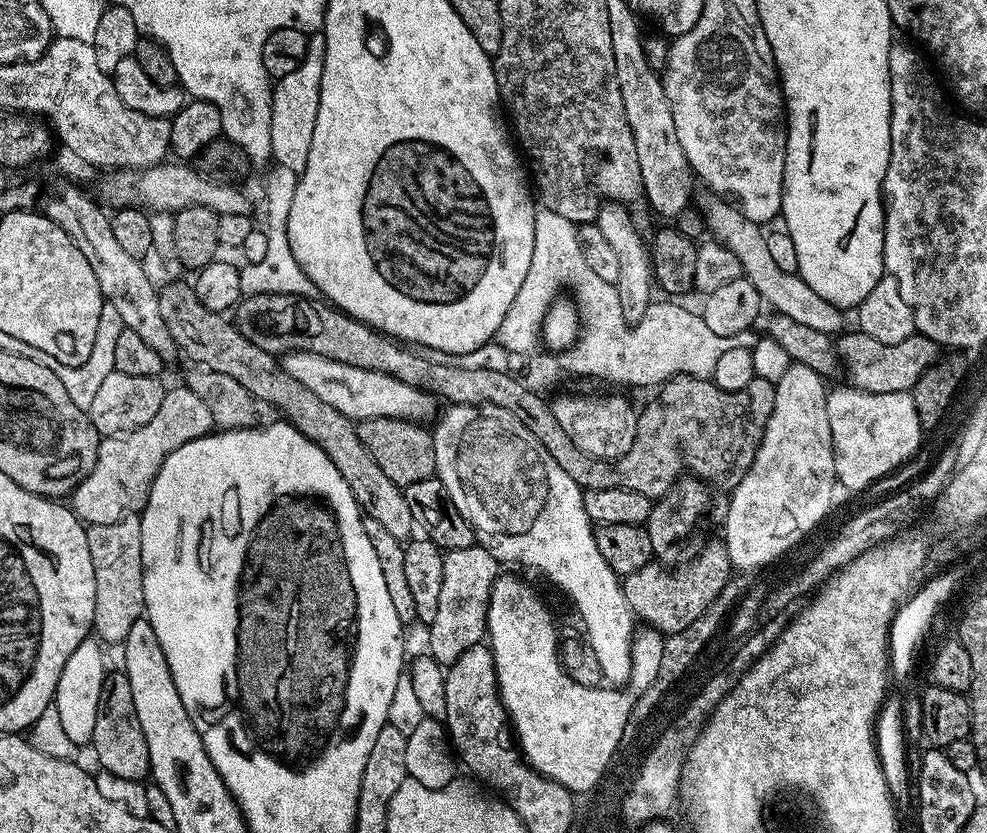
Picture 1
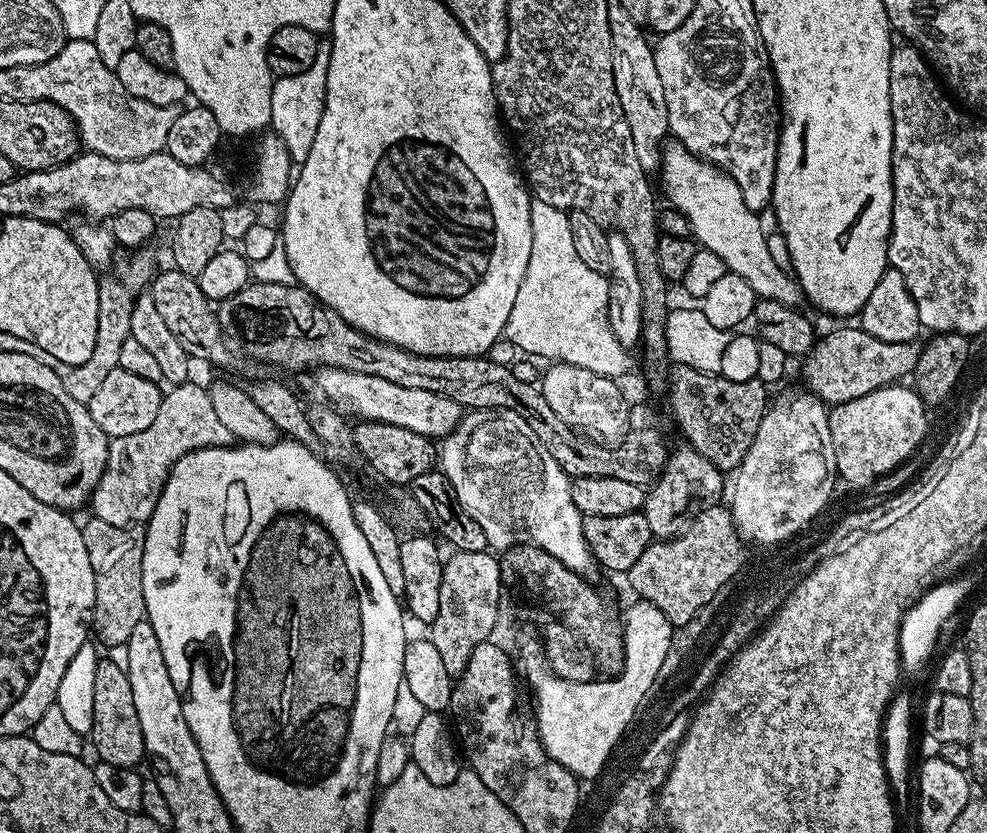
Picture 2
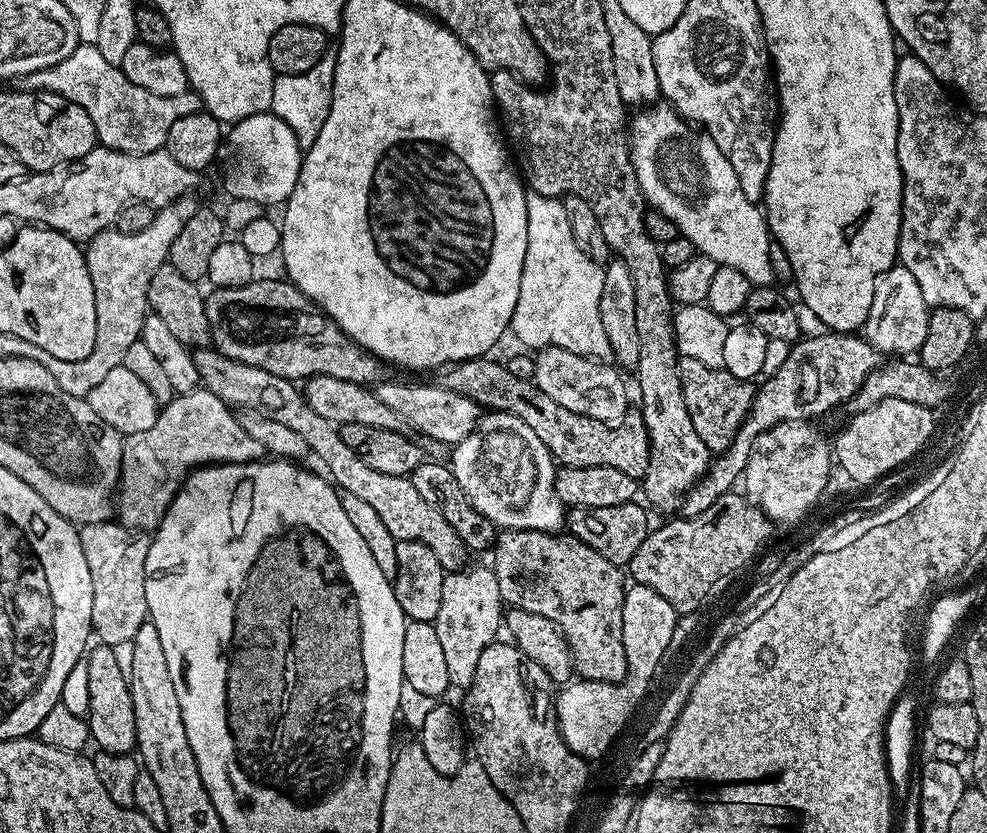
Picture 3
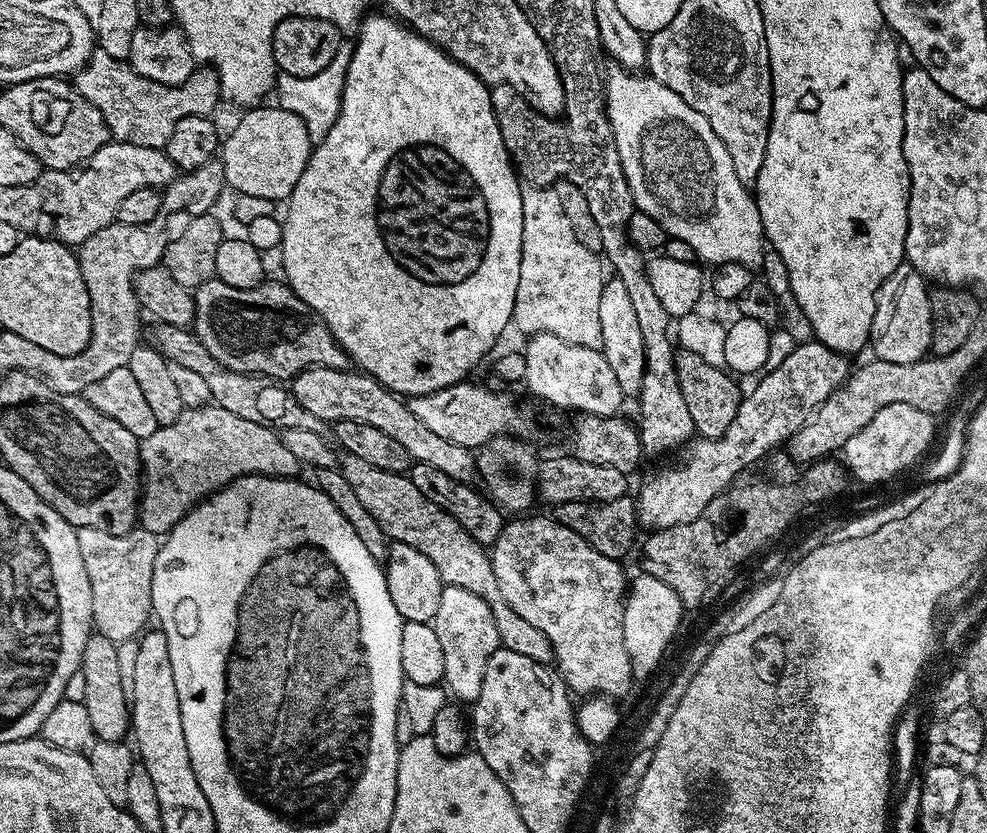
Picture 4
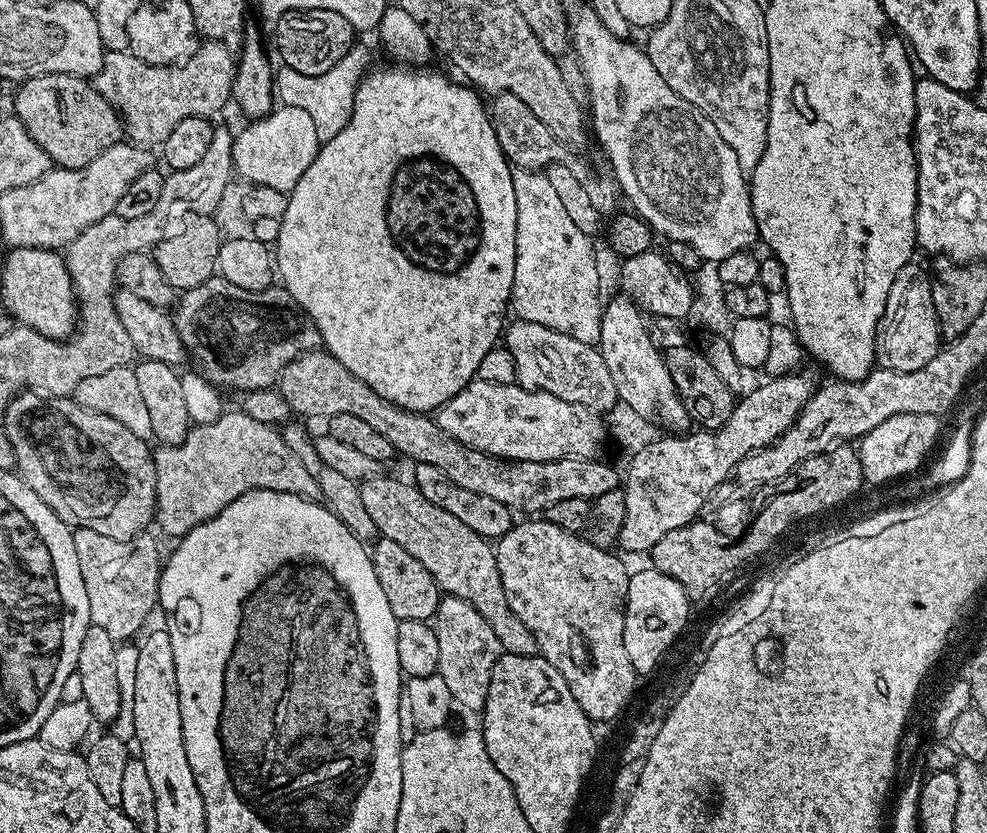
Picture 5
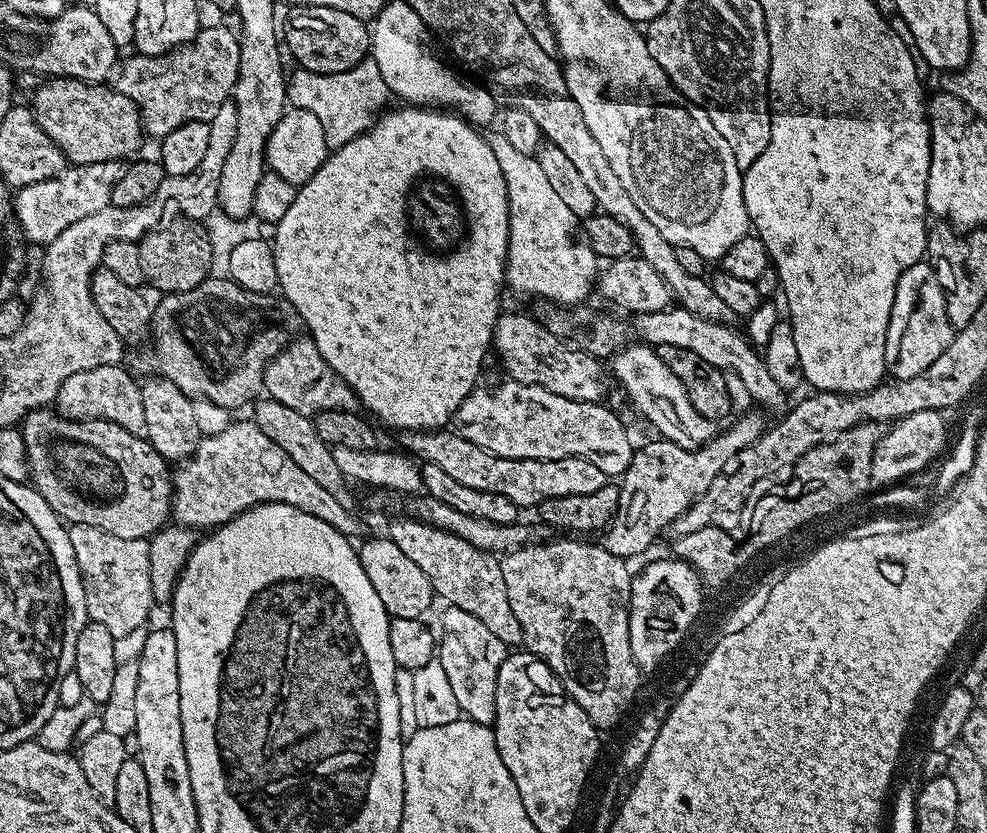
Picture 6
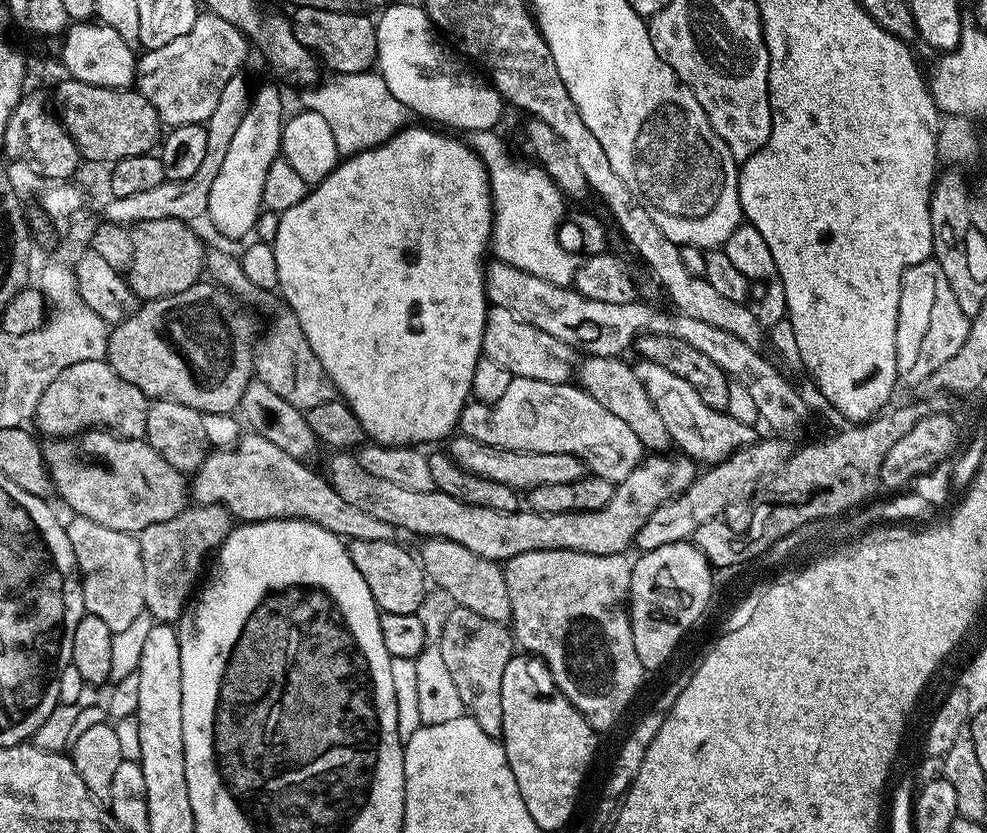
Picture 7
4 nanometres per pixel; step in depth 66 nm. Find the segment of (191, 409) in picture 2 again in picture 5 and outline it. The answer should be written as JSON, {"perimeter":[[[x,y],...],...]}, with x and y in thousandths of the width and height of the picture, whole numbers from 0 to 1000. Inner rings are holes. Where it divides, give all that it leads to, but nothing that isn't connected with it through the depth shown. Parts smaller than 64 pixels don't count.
{"perimeter":[[[246,492],[228,493],[226,499],[212,509],[195,511],[187,528],[180,534],[162,535],[154,549],[158,565],[158,617],[157,633],[162,633],[173,646],[187,643],[197,631],[217,622],[237,598],[253,588],[282,588],[290,593],[302,593],[308,600],[324,600],[322,579],[314,574],[314,564],[302,555],[298,540],[290,535],[287,522],[277,510],[257,507]]]}

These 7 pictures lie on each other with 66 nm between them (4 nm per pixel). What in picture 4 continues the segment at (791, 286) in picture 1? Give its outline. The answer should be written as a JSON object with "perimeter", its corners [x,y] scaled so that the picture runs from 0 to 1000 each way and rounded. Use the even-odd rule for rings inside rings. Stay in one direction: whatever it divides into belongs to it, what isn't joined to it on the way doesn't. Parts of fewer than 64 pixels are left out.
{"perimeter":[[[620,79],[620,83],[617,86],[615,83],[614,86],[612,113],[616,127],[616,145],[620,152],[622,170],[626,175],[626,190],[630,194],[634,218],[638,223],[641,246],[647,253],[659,257],[659,262],[663,262],[663,267],[669,268],[671,276],[675,276],[680,287],[690,288],[698,295],[703,295],[705,306],[710,313],[718,312],[718,318],[724,319],[747,312],[748,316],[756,318],[757,322],[769,323],[776,301],[776,289],[766,238],[748,214],[748,209],[744,204],[744,190],[740,190],[740,180],[736,180],[732,166],[727,166],[727,161],[723,161],[723,151],[719,151],[719,146],[715,146],[715,142],[711,142],[711,137],[707,137],[707,132],[703,132],[703,127],[695,127],[695,122],[691,122],[691,118],[687,118],[687,113],[683,113],[683,108],[679,108],[679,103],[671,103],[671,98],[667,98],[659,89],[641,89],[631,80]]]}

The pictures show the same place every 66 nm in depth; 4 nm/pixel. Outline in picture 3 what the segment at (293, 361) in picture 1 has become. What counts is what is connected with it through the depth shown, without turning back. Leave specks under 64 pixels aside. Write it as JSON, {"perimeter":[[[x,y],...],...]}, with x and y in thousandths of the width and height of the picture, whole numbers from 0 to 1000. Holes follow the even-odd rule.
{"perimeter":[[[390,459],[380,462],[381,477],[399,497],[403,497],[410,510],[413,509],[421,519],[427,519],[427,525],[442,528],[447,535],[461,535],[468,531],[479,516],[482,508],[486,505],[488,491],[485,485],[464,473],[460,468],[442,461],[397,461]]]}

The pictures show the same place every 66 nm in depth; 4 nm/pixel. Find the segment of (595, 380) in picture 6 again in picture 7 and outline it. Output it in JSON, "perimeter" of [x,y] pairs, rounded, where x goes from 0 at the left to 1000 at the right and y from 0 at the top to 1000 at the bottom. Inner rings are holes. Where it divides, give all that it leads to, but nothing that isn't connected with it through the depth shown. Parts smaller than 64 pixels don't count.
{"perimeter":[[[502,367],[495,369],[492,382],[489,426],[515,444],[519,453],[545,454],[545,459],[573,461],[582,451],[581,419],[565,411],[565,406],[557,406],[557,401],[551,400],[550,396],[521,382],[517,372],[509,372]]]}

